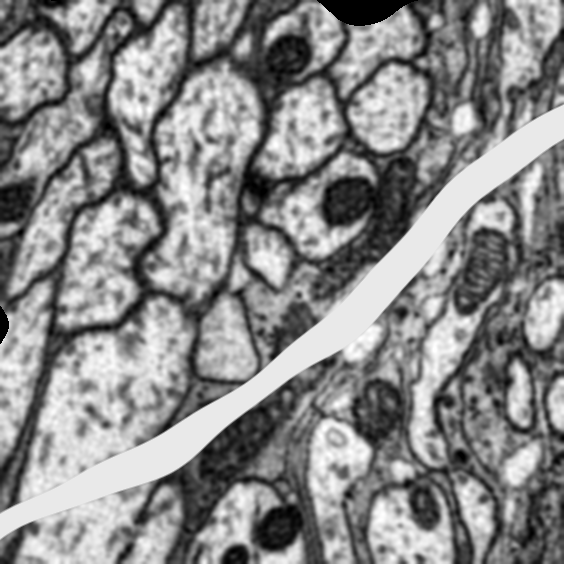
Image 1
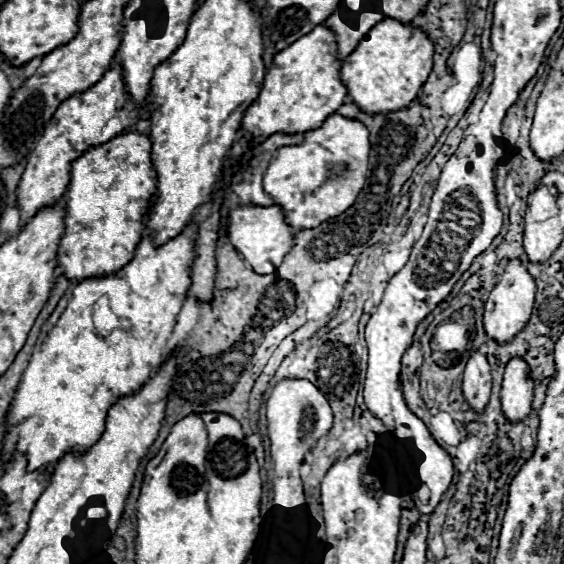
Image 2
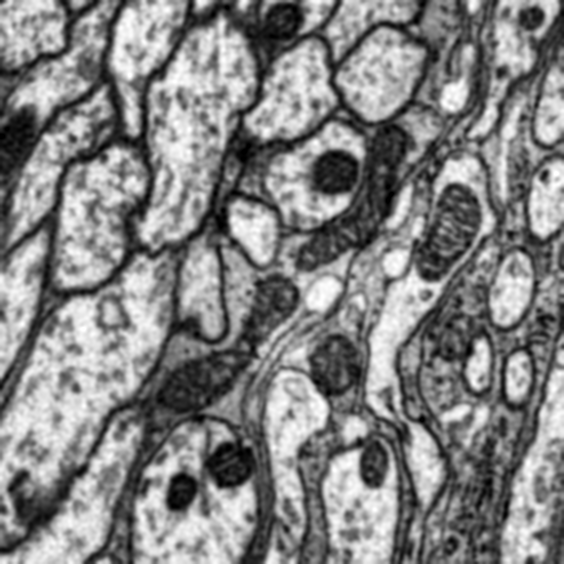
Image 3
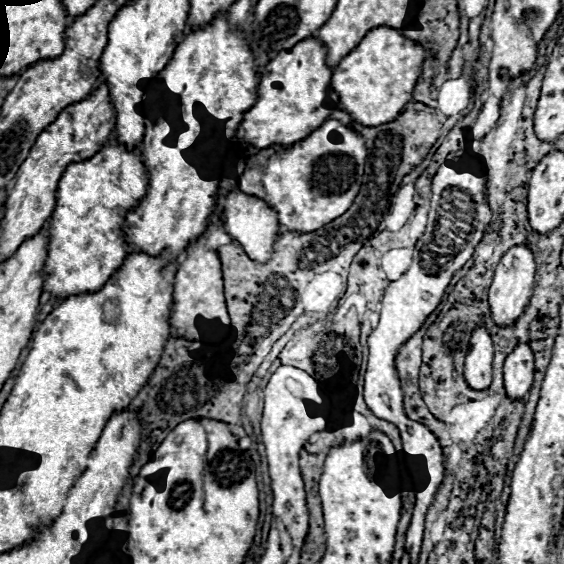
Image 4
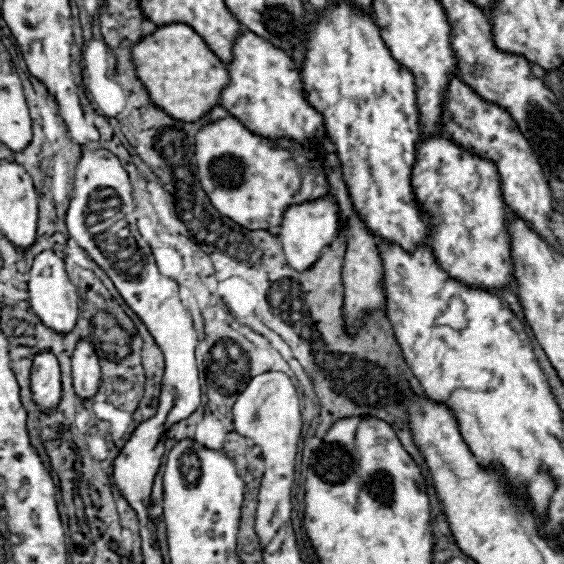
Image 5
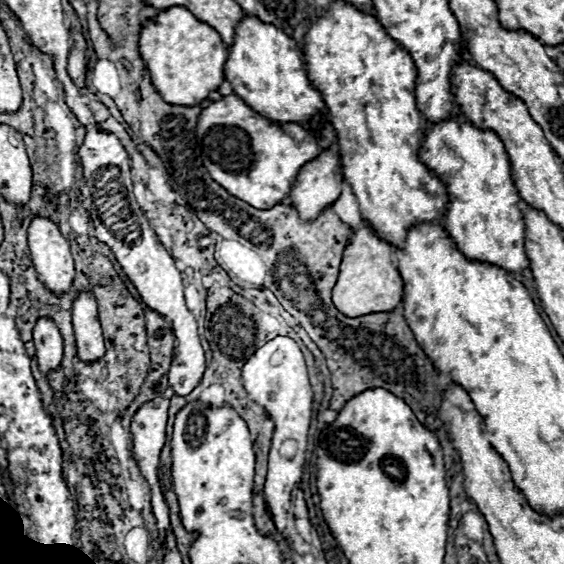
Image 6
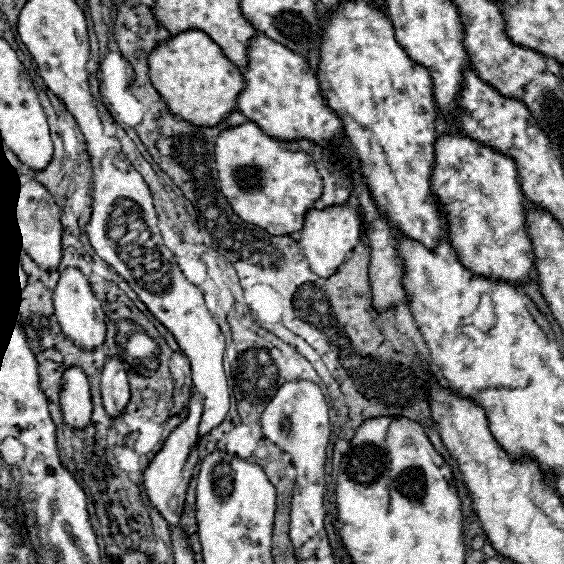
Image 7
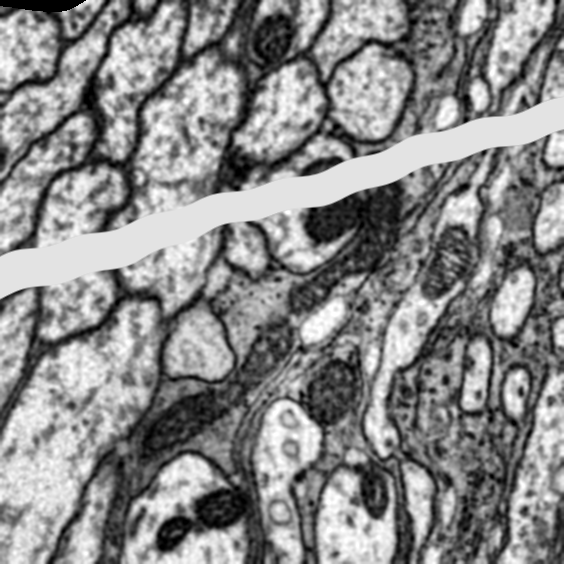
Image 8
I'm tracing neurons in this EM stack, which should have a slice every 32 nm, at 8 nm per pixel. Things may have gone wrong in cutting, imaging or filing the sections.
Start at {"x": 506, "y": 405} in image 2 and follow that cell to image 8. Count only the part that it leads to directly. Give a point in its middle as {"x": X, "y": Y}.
{"x": 516, "y": 388}

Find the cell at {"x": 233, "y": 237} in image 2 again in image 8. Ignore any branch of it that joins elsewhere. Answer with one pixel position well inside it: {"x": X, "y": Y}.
{"x": 245, "y": 247}

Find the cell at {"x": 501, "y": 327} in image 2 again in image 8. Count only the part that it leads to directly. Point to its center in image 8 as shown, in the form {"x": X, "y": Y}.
{"x": 512, "y": 302}

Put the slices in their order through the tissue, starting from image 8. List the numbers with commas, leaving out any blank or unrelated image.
8, 6, 1, 4, 3, 5, 7, 2

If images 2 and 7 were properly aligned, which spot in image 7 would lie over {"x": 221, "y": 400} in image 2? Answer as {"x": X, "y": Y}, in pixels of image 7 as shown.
{"x": 371, "y": 403}

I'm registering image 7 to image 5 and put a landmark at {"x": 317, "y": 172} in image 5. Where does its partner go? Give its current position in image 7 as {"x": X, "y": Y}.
{"x": 338, "y": 176}

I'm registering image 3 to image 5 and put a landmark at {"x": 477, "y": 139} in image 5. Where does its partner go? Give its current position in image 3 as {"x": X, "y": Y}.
{"x": 86, "y": 139}

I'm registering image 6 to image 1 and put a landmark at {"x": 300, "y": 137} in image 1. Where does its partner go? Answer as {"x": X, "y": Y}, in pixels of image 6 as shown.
{"x": 270, "y": 78}

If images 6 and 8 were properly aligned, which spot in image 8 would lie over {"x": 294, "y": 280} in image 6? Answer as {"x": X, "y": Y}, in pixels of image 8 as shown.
{"x": 271, "y": 343}

